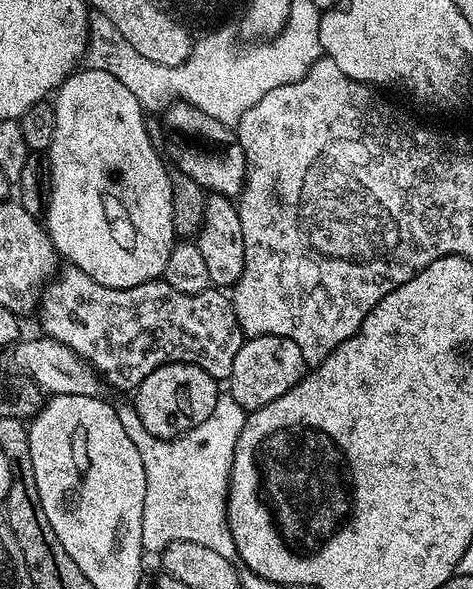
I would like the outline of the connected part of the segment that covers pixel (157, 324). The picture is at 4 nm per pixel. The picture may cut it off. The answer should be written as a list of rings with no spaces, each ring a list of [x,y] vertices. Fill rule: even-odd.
[[[63,267],[57,276],[46,282],[37,301],[37,314],[43,324],[42,332],[57,343],[63,343],[83,360],[88,361],[96,373],[108,386],[115,389],[134,391],[139,388],[145,375],[153,375],[157,367],[169,363],[189,363],[199,365],[216,379],[230,378],[233,371],[233,359],[241,351],[245,340],[243,328],[237,321],[237,315],[231,306],[231,298],[226,292],[212,287],[197,295],[185,295],[173,291],[169,283],[162,279],[146,281],[137,287],[114,289],[97,283],[74,267]]]

